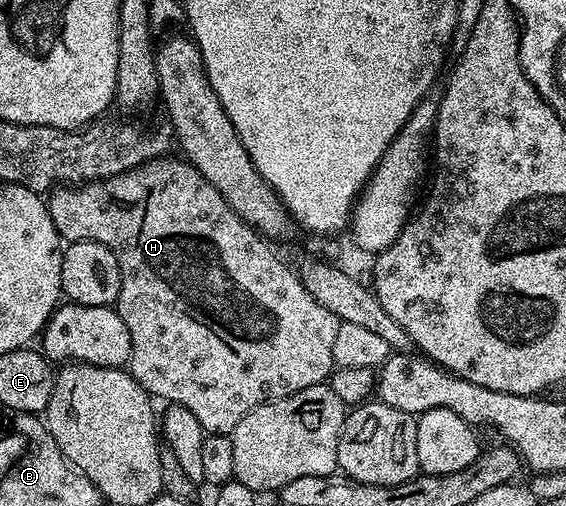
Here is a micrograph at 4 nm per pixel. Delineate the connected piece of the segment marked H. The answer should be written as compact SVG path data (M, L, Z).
M162 155L154 160L146 161L136 169L127 169L117 177L108 177L102 181L91 181L80 187L57 187L48 194L47 204L49 214L55 223L55 231L61 236L62 242L94 241L103 243L115 255L121 272L121 290L115 302L117 314L127 327L127 335L131 339L127 371L144 387L150 398L162 397L162 402L171 405L182 405L199 419L206 434L232 434L233 428L255 407L265 405L269 401L278 401L287 395L295 395L312 385L320 385L332 374L335 366L333 352L335 351L335 335L339 335L341 322L323 303L319 303L303 287L300 276L293 273L277 258L270 242L258 233L251 225L246 225L241 216L236 213L207 183L207 179L198 169L184 159L172 161L169 155Z

